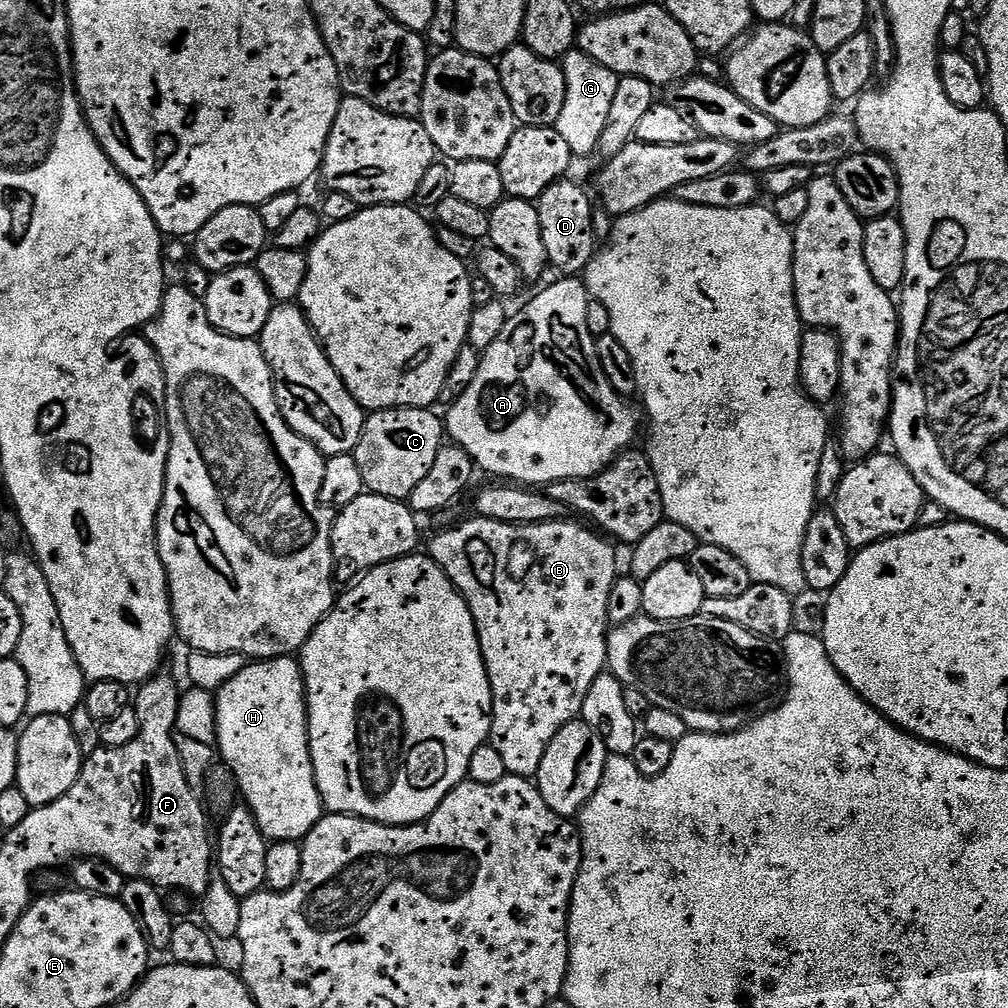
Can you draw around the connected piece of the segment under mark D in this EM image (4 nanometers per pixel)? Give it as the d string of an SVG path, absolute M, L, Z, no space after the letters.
M565 178L547 188L538 201L542 243L546 246L548 263L553 269L557 268L560 271L557 273L564 276L579 277L598 251L598 237L592 221L594 200L589 196L572 181L572 178Z

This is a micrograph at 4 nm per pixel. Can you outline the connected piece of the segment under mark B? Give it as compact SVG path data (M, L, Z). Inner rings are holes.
M471 518L472 520L464 520L461 524L456 524L453 528L448 528L445 532L440 532L432 540L432 549L430 555L433 562L444 571L452 580L452 585L464 595L465 602L470 606L470 614L476 623L476 633L480 639L480 649L482 650L482 658L486 666L486 674L490 678L490 690L492 691L492 735L490 742L494 746L494 750L498 750L498 755L502 757L502 762L506 766L509 776L523 776L525 778L535 777L538 766L542 762L542 754L546 754L546 746L550 746L550 742L554 742L554 734L558 734L558 730L562 730L562 726L566 726L571 720L577 719L584 711L584 703L586 702L586 694L590 690L590 686L594 686L594 678L598 678L605 671L608 663L608 633L610 625L608 615L606 614L606 605L610 602L610 586L614 586L618 575L616 569L616 552L607 544L609 541L603 535L597 534L591 527L585 526L583 523L575 524L572 518L563 520L551 520L550 522L542 522L541 524L507 524L506 522L494 522L493 520L482 520L479 518Z

